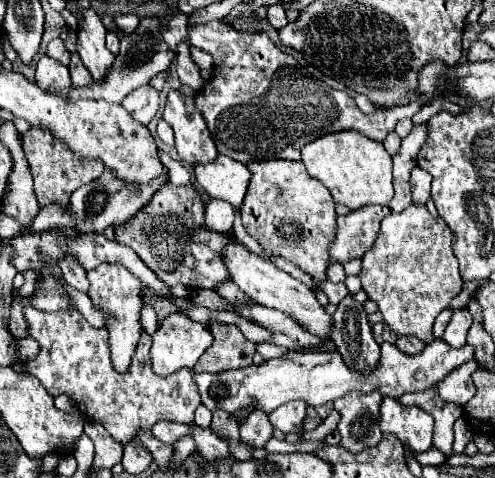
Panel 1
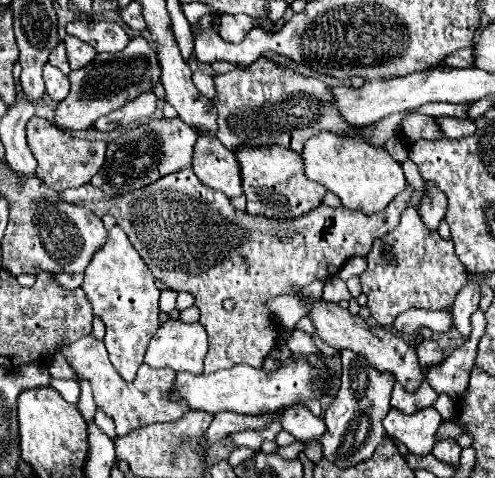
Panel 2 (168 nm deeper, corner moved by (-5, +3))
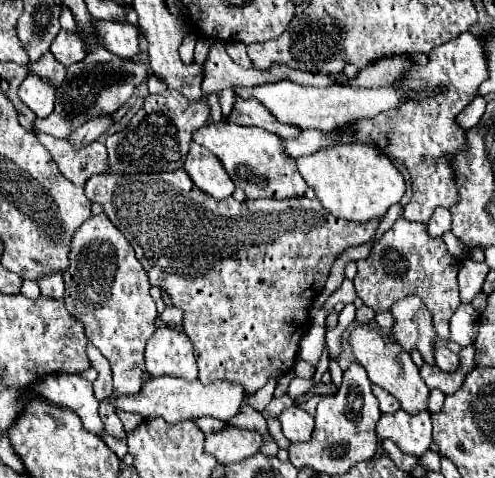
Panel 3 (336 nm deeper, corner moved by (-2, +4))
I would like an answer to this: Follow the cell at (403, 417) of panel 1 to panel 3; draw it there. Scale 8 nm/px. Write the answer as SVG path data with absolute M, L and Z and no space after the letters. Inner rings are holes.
M400 409L398 413L382 415L376 433L380 439L392 439L404 453L420 457L432 443L430 413L410 415Z

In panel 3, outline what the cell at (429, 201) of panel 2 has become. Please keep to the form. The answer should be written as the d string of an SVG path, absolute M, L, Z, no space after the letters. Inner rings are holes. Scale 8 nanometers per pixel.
M436 207L434 215L428 221L428 233L432 237L442 237L446 231L450 231L450 223L452 223L450 211L444 207Z

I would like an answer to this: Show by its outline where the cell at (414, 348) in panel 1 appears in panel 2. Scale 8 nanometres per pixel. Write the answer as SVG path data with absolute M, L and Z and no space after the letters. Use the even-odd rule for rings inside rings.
M423 340L419 346L417 346L417 356L419 356L419 362L421 366L437 366L445 360L445 354L443 350L439 348L439 344L435 340Z

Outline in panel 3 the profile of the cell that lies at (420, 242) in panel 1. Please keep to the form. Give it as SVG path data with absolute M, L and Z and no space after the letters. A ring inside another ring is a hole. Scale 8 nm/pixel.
M398 219L378 241L374 241L370 255L356 261L358 273L354 277L354 287L364 305L372 307L376 313L390 311L392 303L402 297L416 295L432 313L432 323L436 335L442 341L450 339L450 317L460 305L458 297L458 259L450 255L442 237L430 237L424 223L412 223Z

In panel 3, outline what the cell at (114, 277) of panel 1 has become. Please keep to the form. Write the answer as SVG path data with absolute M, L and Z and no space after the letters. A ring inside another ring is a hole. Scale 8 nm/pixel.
M100 213L84 223L74 239L72 239L72 255L70 269L64 271L66 307L76 319L80 319L86 327L88 339L100 349L100 353L110 361L114 375L114 391L110 397L100 401L100 419L110 435L116 439L126 439L126 431L122 421L114 413L114 399L122 395L132 395L140 391L140 375L146 371L144 367L144 347L156 325L156 303L150 297L150 281L136 259L132 245L128 239L112 225L112 221Z

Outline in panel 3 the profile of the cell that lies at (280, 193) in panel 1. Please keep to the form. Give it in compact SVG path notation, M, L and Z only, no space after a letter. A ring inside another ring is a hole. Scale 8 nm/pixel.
M208 123L194 133L194 141L212 151L226 167L230 179L246 193L246 199L296 199L302 197L308 185L294 169L294 159L284 151L280 137L258 129L230 123Z

